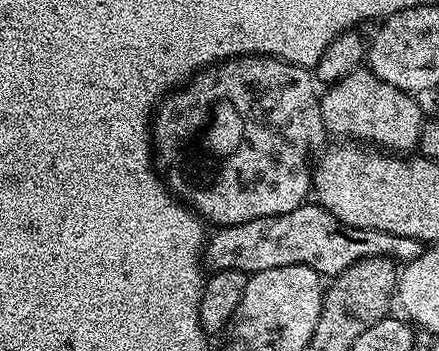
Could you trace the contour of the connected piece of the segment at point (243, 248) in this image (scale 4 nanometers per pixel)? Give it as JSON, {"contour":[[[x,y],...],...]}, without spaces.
{"contour":[[[305,203],[294,211],[286,211],[282,215],[250,219],[246,223],[226,225],[215,230],[216,234],[207,238],[204,246],[203,264],[209,270],[242,271],[249,275],[258,271],[270,271],[270,267],[286,267],[287,265],[305,265],[315,273],[331,279],[346,271],[354,263],[367,257],[390,257],[397,263],[413,261],[420,254],[421,242],[409,237],[390,235],[386,231],[374,231],[362,227],[350,227],[342,223],[330,211],[326,211],[319,203]]]}

